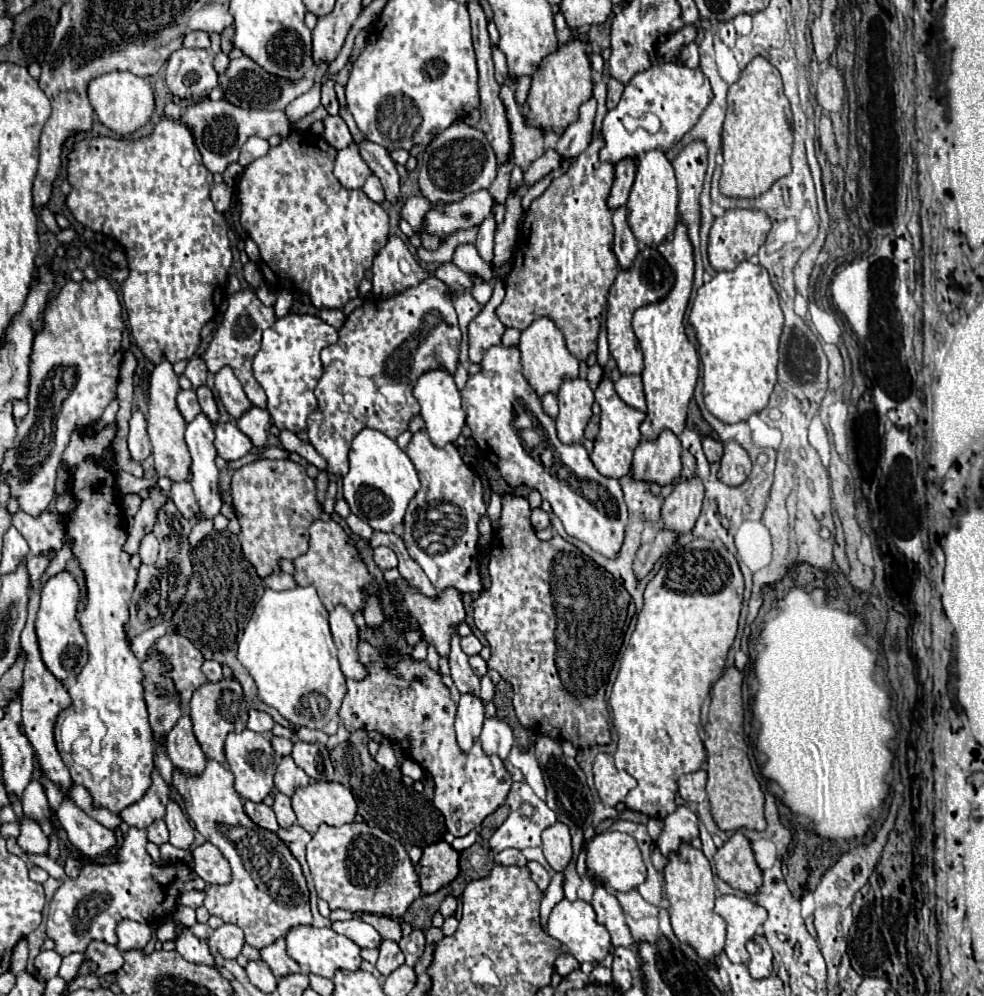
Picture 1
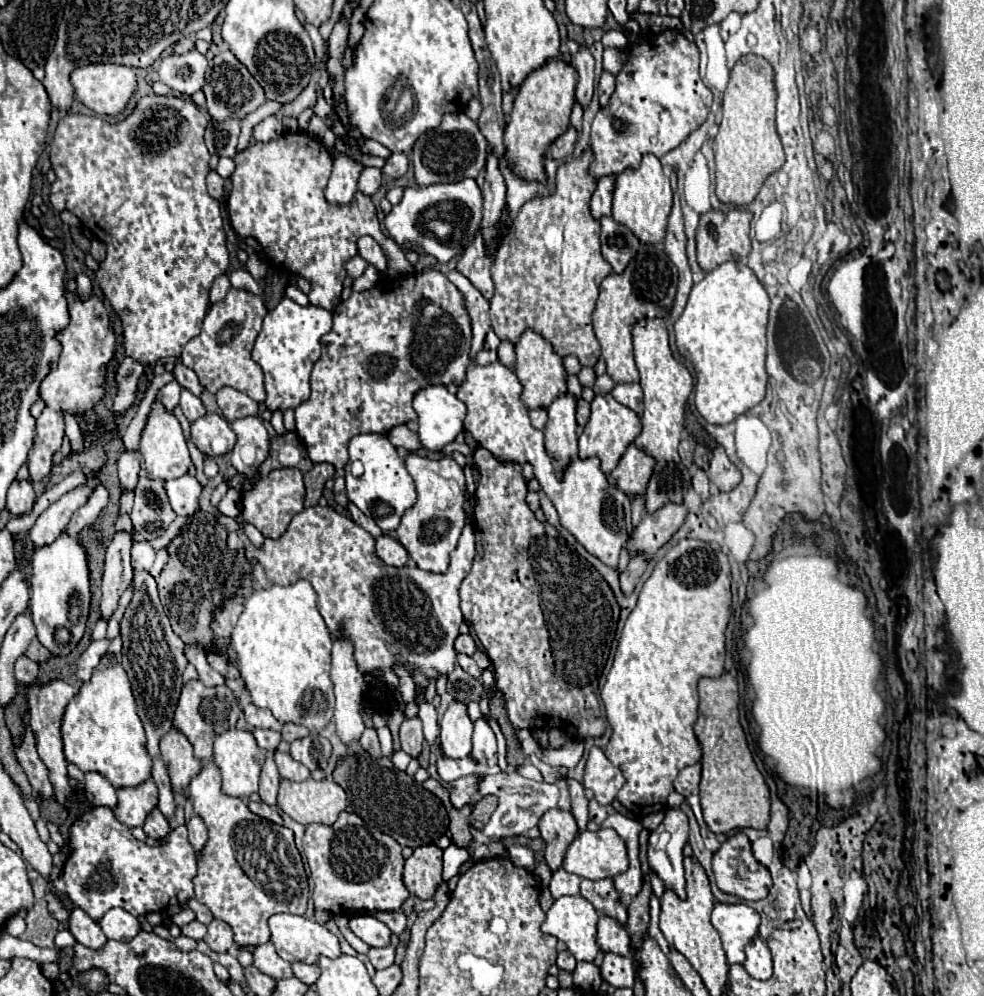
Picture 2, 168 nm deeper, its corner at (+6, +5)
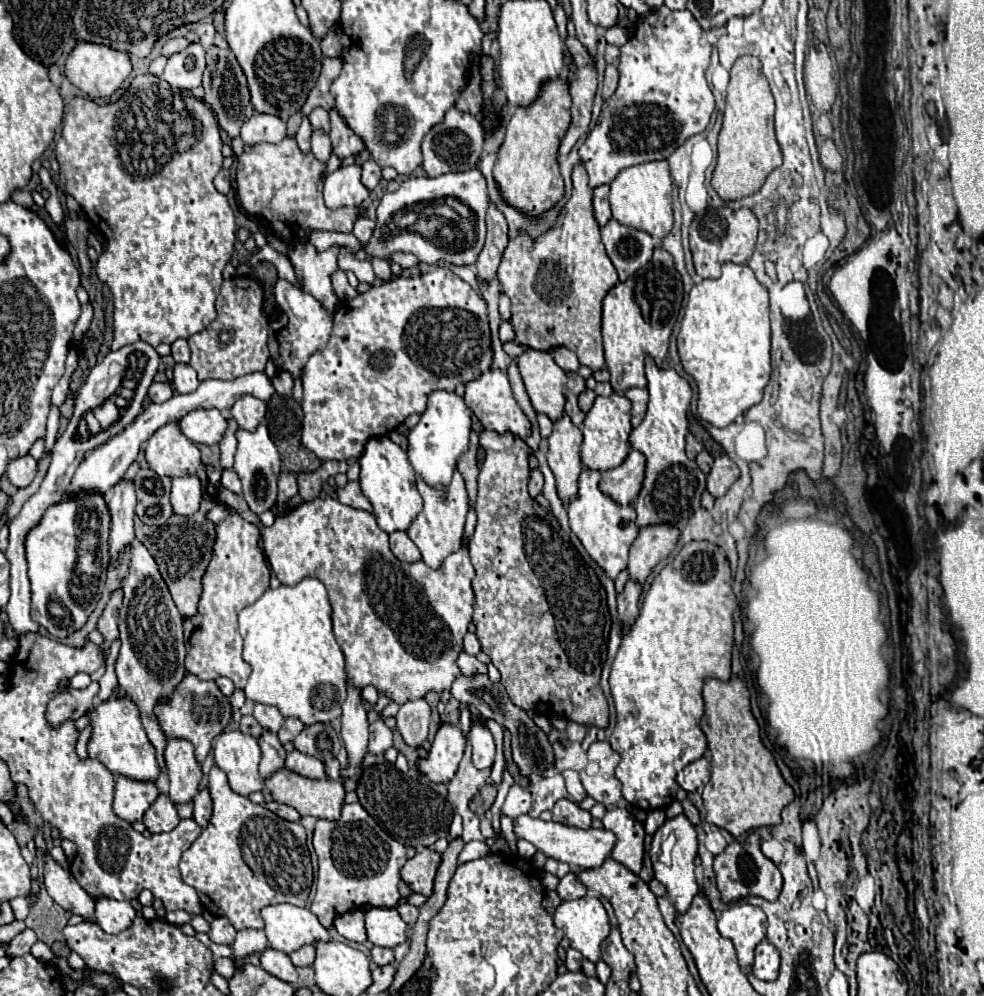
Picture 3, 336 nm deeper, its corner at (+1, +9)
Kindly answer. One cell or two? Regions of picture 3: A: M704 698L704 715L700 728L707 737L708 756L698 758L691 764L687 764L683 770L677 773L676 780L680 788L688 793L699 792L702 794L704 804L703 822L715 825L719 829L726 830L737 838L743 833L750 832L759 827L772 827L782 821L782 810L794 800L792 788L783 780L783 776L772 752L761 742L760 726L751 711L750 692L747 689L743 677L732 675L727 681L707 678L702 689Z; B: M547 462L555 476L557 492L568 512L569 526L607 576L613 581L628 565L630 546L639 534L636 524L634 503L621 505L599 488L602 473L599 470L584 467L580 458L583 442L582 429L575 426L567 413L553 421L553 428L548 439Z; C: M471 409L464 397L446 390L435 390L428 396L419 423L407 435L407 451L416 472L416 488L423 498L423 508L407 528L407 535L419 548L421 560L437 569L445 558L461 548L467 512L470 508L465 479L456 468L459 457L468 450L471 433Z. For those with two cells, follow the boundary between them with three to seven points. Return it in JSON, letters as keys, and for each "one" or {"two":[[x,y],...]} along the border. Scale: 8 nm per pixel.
{"A":{"two":[[708,755],[709,779],[701,793]]},"B":{"two":[[583,466],[577,478],[576,494],[566,506]]},"C":{"two":[[455,467],[451,479],[446,485],[440,483],[431,485],[422,477],[417,476]]}}

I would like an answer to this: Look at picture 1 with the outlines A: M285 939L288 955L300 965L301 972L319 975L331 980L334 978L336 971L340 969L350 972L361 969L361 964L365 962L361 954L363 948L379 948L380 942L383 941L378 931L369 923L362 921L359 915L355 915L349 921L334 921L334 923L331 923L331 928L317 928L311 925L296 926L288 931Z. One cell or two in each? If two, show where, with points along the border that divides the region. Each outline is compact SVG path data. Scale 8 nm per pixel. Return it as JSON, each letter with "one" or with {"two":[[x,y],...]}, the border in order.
{"A":{"two":[[331,928],[351,938],[362,948]]}}

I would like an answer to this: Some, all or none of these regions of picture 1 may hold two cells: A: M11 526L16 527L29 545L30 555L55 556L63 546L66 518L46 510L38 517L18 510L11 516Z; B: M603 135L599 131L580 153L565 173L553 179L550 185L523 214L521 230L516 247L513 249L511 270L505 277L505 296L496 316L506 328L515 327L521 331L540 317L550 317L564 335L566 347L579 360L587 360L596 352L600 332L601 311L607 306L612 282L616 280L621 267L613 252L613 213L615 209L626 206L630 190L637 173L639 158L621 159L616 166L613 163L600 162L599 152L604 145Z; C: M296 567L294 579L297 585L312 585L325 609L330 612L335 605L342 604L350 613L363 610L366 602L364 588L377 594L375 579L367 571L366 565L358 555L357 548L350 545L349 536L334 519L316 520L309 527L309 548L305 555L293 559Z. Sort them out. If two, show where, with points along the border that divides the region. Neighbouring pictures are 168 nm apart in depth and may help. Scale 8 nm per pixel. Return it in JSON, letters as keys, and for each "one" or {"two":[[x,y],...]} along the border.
{"A":"one","B":{"two":[[615,166],[614,178],[607,198],[607,204],[614,209]]},"C":"one"}

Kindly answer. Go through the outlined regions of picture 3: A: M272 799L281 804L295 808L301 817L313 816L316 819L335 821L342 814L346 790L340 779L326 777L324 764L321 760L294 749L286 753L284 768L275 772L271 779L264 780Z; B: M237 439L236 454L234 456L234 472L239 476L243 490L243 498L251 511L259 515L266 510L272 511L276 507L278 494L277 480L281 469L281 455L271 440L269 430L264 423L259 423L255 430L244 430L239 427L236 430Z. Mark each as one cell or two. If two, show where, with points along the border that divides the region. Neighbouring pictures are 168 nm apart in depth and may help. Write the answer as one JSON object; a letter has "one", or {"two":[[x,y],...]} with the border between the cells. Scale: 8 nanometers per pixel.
{"A":{"two":[[284,768],[286,767],[306,777],[325,777]]},"B":"one"}

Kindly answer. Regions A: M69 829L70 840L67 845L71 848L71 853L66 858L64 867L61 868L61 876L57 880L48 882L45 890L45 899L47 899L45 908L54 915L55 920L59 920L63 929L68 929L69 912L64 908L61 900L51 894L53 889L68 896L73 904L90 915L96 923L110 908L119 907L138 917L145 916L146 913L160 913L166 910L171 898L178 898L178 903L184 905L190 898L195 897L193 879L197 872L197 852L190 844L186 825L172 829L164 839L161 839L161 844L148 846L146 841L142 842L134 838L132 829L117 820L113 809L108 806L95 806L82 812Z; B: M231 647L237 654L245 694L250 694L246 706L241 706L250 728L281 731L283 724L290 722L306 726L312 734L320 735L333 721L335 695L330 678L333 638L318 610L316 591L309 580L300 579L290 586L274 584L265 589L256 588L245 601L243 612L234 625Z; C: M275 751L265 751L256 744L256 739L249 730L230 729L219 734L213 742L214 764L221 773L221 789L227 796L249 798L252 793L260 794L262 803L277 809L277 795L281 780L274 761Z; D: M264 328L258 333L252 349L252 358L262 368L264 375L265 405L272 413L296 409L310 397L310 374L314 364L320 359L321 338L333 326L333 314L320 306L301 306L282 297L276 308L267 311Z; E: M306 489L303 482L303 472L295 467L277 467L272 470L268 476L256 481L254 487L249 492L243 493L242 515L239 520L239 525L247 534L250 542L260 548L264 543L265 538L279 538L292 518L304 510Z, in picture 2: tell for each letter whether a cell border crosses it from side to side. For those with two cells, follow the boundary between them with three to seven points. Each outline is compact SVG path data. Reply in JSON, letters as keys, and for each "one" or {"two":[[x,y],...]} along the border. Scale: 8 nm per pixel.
{"A":"one","B":{"two":[[248,700],[258,707],[266,708],[282,725]]},"C":{"two":[[266,751],[258,777],[258,792]]},"D":"one","E":{"two":[[240,519],[242,518],[246,522],[251,523],[265,537]]}}

